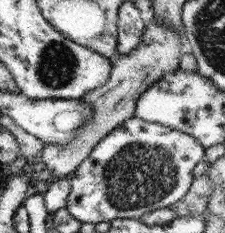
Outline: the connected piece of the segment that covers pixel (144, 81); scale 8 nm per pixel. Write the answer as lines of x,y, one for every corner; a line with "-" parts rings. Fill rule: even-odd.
152,17
146,21
145,32
142,41
127,55
116,56
111,61
109,76
101,86
86,92
80,101
92,106
92,113
88,116
85,125
77,129
77,135
67,145
44,145
41,151
41,162
47,170
53,171
54,177
66,177
73,172
77,165
91,152
95,144
99,143
107,132
111,132
115,126
119,126
126,118
134,116
134,104
138,96
160,76
171,74
179,67
179,58
183,54
185,42
179,40
179,36
161,26

